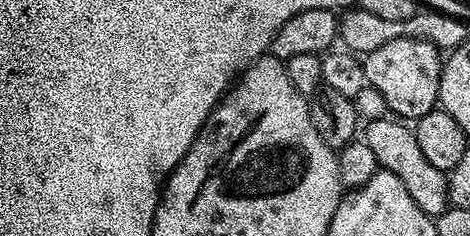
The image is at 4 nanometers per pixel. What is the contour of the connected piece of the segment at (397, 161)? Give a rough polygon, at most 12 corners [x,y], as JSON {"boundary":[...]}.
{"boundary":[[375,118],[365,140],[421,212],[451,205],[448,171],[429,164],[414,129]]}

